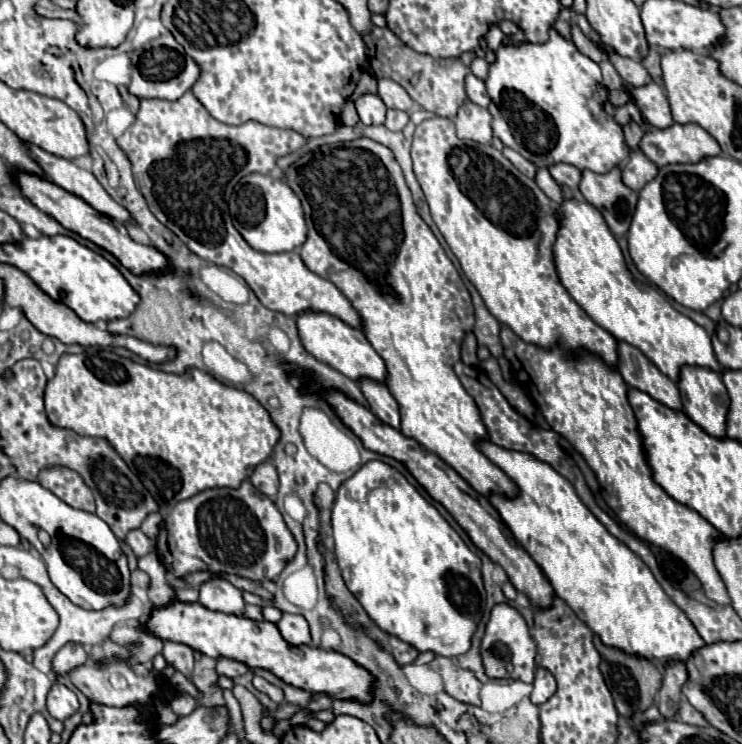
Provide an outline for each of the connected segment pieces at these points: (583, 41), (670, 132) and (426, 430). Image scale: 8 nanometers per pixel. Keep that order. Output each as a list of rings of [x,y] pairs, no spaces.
[[[573,26],[573,30],[571,30],[571,34],[573,34],[573,44],[579,48],[579,52],[581,54],[585,54],[587,58],[591,58],[593,62],[597,62],[597,64],[601,64],[601,60],[605,58],[605,54],[577,28],[577,26]]]
[[[673,124],[667,130],[653,128],[651,132],[645,132],[645,136],[641,140],[641,150],[657,166],[667,166],[667,164],[697,164],[697,162],[701,162],[705,158],[721,156],[721,148],[719,148],[717,140],[709,132],[705,132],[701,126],[697,126],[697,124]]]
[[[369,138],[323,146],[299,158],[287,170],[285,182],[299,196],[309,228],[309,238],[301,246],[301,258],[309,270],[331,280],[363,316],[365,336],[387,364],[387,388],[401,408],[401,432],[437,454],[481,496],[515,498],[519,494],[515,482],[479,448],[481,442],[489,440],[487,428],[475,400],[453,372],[461,340],[475,322],[471,296],[443,246],[419,216],[393,152],[373,144]]]

